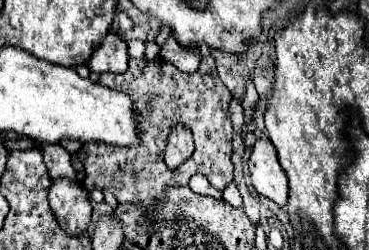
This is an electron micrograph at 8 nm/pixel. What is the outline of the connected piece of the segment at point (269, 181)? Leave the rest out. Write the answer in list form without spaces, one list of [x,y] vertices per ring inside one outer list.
[[[257,138],[253,152],[249,156],[249,172],[257,192],[261,192],[265,198],[273,200],[279,206],[287,204],[287,176],[277,160],[275,146],[271,146],[269,140]]]

